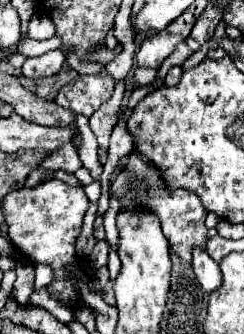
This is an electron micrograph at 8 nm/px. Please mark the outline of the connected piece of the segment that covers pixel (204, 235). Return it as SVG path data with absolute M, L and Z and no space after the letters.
M130 153L126 159L128 163L112 181L112 193L120 203L120 211L154 213L162 223L166 239L170 241L170 253L178 255L184 263L192 263L192 249L206 249L208 241L208 229L204 225L206 209L202 209L200 197L196 193L188 193L186 189L170 189L162 177L162 171L150 161L144 161L138 153Z

